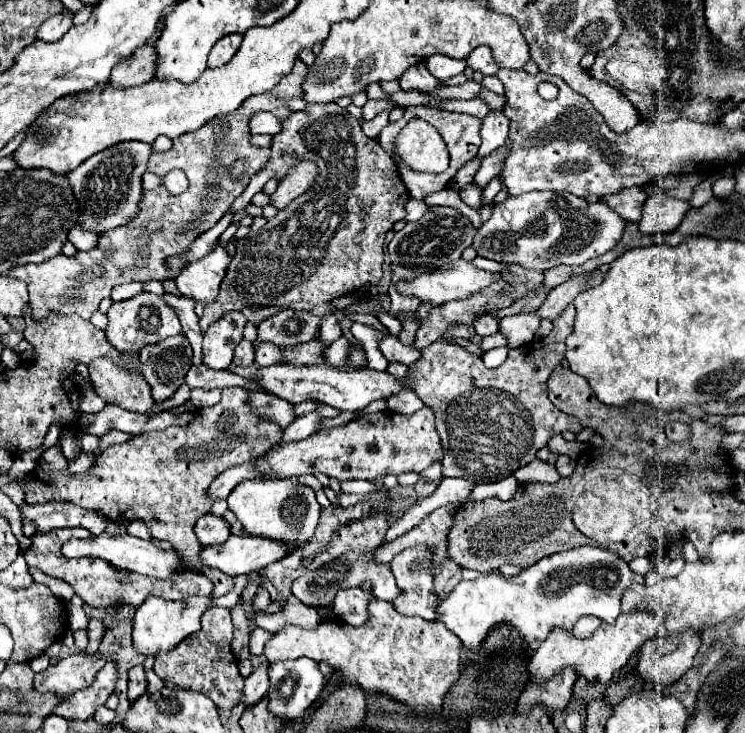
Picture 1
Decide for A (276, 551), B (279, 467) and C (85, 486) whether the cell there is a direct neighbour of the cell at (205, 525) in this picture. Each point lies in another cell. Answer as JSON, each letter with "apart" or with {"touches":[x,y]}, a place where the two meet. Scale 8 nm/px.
{"A":{"touches":[219,543]},"B":"apart","C":{"touches":[194,529]}}

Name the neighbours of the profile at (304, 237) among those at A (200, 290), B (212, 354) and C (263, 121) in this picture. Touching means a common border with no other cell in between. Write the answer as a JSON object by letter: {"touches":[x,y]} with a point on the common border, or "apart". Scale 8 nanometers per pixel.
{"A":{"touches":[220,283]},"B":{"touches":[222,316]},"C":{"touches":[280,130]}}

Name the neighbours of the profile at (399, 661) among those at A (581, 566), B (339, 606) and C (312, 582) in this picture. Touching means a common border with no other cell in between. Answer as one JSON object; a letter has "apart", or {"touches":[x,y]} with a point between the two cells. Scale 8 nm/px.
{"A":{"touches":[451,631]},"B":{"touches":[364,622]},"C":{"touches":[383,599]}}

